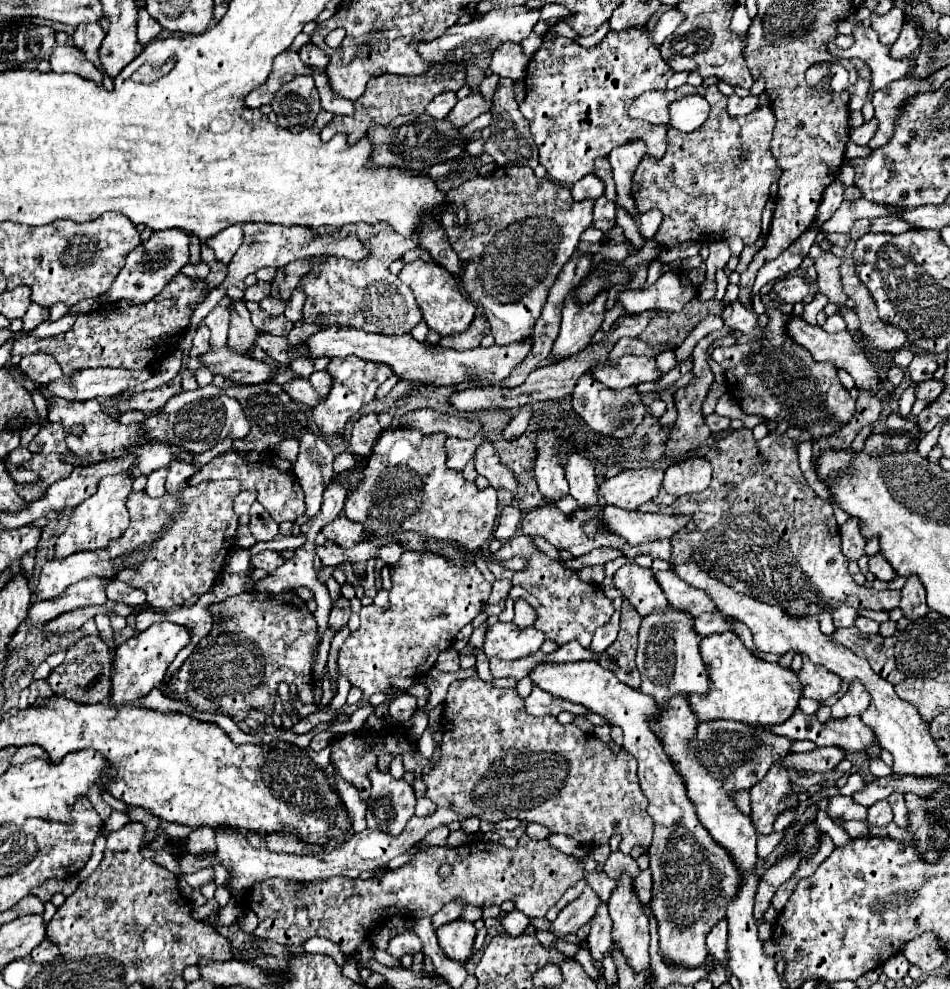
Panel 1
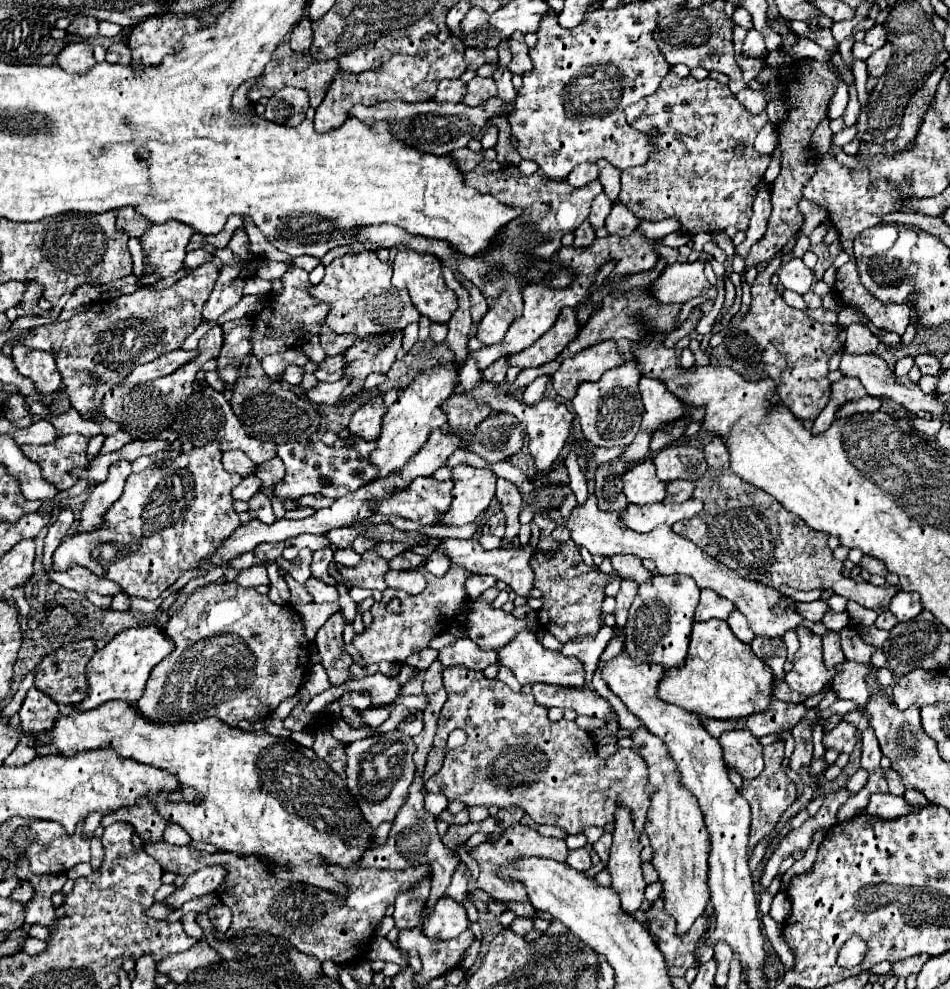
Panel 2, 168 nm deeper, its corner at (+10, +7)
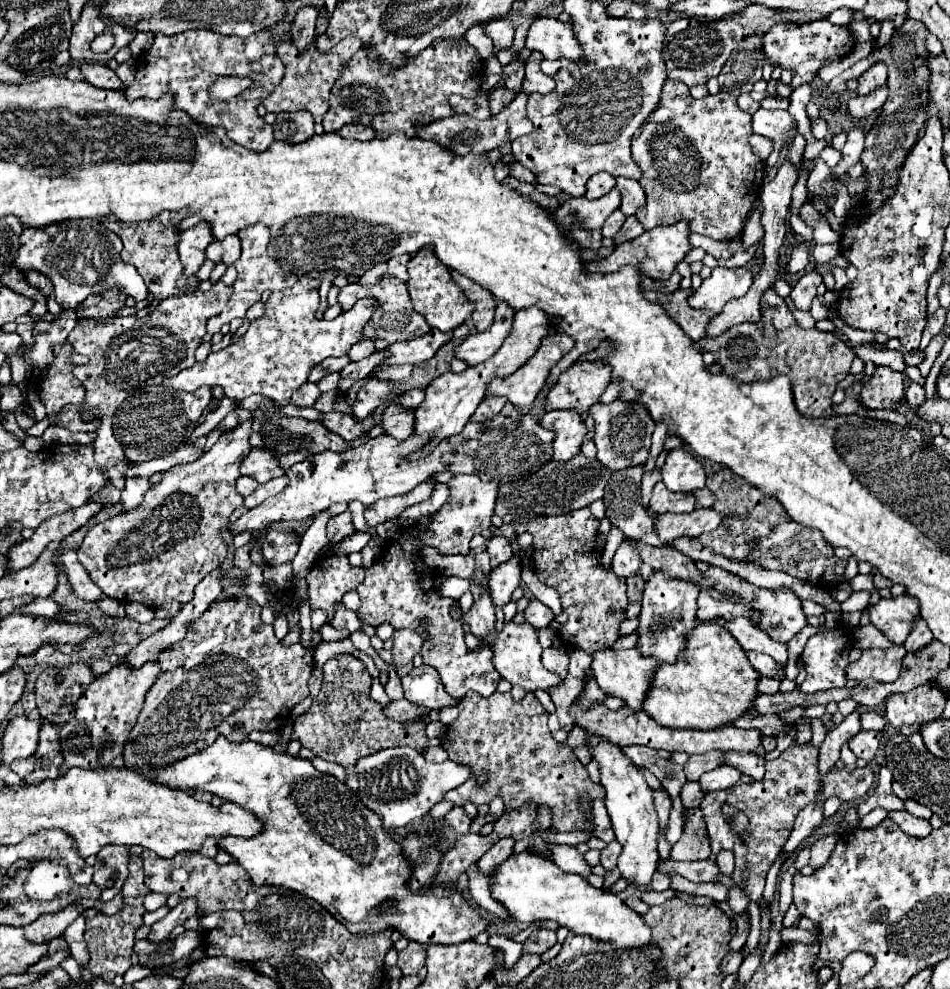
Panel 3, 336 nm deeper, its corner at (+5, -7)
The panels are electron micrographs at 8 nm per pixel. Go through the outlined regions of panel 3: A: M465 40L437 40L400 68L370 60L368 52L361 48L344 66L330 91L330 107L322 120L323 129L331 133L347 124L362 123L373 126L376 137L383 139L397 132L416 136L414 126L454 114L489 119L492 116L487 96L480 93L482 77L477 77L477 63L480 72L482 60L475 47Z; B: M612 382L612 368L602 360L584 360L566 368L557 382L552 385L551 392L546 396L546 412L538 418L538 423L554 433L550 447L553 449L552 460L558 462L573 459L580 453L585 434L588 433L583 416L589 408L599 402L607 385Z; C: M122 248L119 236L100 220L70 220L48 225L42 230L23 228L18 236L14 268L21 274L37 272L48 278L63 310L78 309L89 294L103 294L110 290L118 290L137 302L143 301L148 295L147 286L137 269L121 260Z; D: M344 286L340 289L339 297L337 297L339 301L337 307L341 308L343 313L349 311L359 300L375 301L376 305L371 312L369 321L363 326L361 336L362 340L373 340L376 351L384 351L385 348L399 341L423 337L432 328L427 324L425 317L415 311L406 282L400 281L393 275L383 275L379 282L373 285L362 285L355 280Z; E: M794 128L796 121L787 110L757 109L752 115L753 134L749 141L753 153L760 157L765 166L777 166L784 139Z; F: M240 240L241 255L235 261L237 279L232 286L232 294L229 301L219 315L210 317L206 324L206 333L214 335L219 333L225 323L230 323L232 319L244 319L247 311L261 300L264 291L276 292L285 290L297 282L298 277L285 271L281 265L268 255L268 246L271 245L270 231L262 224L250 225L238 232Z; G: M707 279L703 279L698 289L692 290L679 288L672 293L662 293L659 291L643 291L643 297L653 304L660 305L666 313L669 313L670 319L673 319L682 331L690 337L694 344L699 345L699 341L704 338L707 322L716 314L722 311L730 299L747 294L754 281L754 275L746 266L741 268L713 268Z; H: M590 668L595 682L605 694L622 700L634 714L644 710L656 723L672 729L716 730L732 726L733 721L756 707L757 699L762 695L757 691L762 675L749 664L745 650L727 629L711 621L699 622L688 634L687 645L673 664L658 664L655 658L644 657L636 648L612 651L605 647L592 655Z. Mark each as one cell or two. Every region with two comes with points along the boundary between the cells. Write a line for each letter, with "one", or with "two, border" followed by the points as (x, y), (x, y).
A: two, border (481, 93), (471, 98), (451, 94), (448, 97), (448, 105), (454, 113)
B: two, border (546, 410), (558, 408), (572, 409), (583, 415)
C: one
D: one
E: two, border (753, 134), (762, 134), (772, 141), (773, 149), (764, 162)
F: one
G: two, border (692, 290), (685, 301), (692, 308), (709, 310), (715, 314)
H: two, border (658, 664), (644, 699), (644, 709)

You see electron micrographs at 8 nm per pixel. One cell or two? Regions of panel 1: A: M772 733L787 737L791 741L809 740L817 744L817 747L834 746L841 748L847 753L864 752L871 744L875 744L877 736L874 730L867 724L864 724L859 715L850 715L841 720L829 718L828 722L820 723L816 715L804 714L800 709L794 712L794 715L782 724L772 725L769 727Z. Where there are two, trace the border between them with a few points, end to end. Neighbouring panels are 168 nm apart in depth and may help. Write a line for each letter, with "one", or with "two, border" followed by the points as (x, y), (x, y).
A: one

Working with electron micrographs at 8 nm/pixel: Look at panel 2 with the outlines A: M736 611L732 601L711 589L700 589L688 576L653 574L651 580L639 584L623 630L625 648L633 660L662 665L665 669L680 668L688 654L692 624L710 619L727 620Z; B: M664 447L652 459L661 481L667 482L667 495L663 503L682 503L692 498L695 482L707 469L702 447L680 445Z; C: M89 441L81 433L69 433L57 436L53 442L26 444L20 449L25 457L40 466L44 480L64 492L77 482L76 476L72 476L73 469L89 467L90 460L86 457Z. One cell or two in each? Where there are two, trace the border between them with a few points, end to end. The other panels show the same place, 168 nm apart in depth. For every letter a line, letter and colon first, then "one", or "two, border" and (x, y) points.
A: two, border (701, 590), (698, 595), (698, 604), (694, 609), (695, 619)
B: two, border (667, 482), (675, 479), (694, 482)
C: one

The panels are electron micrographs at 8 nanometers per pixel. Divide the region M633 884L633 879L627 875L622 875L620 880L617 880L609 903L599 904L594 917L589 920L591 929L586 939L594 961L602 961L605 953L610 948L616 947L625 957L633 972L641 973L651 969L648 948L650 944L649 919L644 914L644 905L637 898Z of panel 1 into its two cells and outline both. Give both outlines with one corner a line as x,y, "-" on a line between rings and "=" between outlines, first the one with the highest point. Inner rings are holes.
622,875
620,880
617,880
616,888
613,890
609,903
607,903
607,908
612,923
611,940
614,947
622,953
633,972
641,973
651,969
648,948
650,944
649,919
644,914
644,905
637,898
633,884
633,879
630,876
=
607,903
599,904
594,917
589,920
591,924
590,933
586,937
590,947
591,958
594,961
602,961
605,953
614,945
611,940
611,918

